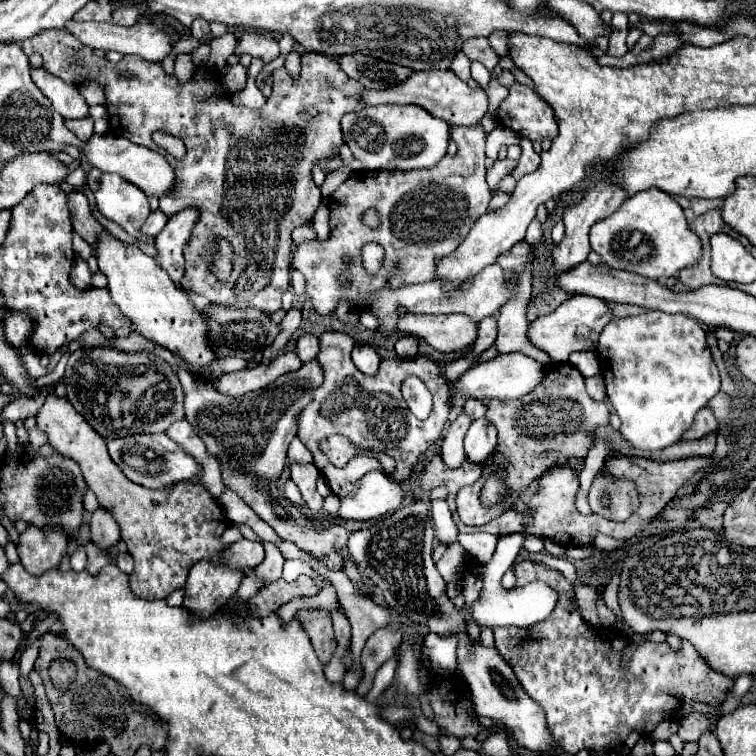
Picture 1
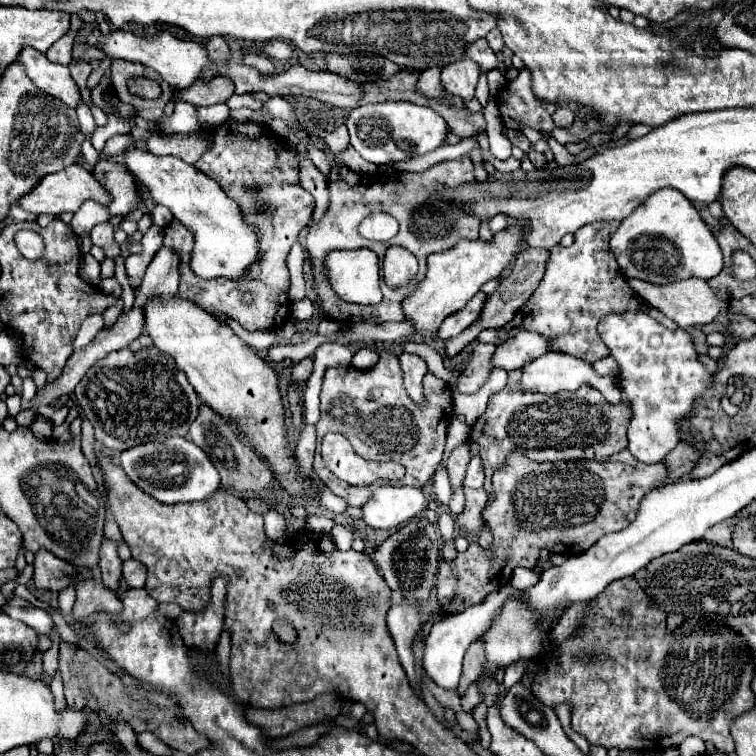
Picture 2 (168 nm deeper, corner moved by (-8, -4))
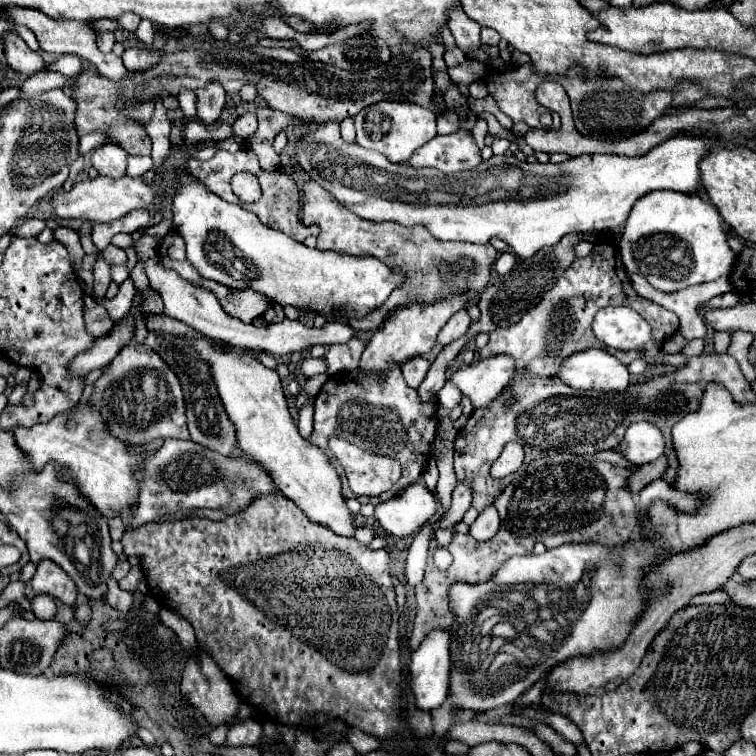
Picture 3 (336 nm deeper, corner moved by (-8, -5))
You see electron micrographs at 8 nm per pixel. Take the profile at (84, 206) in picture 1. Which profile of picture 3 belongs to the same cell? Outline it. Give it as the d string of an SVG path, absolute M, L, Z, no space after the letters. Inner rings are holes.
M108 244L108 246L104 248L102 258L104 258L106 264L110 264L110 266L114 266L114 264L124 264L124 262L126 262L124 250L120 250L118 246L112 246L112 244Z

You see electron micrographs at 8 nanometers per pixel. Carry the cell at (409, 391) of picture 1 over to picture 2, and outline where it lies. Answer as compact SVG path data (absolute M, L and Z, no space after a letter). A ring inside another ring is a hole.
M412 353L400 355L400 367L404 371L404 387L410 397L420 397L422 393L422 379L428 373L426 361Z

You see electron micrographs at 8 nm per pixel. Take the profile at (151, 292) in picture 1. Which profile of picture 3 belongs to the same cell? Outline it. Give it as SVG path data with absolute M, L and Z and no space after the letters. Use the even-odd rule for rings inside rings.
M188 336L182 338L188 340L188 344L194 346L196 354L210 366L212 380L218 388L224 410L236 428L236 438L242 452L250 458L256 458L256 462L260 462L260 466L268 470L276 488L286 498L296 502L310 520L326 524L336 534L354 536L352 514L348 512L342 498L340 478L328 462L328 456L298 434L298 428L288 412L280 376L276 374L276 370L266 368L254 356L236 352L232 346L216 346L214 340L206 336L198 340Z

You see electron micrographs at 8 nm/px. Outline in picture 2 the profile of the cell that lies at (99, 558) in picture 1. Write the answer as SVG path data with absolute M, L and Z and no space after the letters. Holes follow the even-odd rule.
M82 581L76 587L76 603L72 609L72 619L82 621L96 611L106 611L118 617L122 613L120 599L102 587L102 581Z

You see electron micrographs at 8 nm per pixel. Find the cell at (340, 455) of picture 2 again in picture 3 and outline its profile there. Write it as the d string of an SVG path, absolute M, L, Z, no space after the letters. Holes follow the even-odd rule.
M336 436L328 440L328 448L342 464L350 490L358 496L378 496L400 480L400 464L394 458L360 450Z

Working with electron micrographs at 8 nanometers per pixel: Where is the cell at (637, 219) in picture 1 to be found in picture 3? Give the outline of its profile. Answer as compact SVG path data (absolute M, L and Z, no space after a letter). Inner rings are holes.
M654 190L634 202L618 248L626 272L644 276L662 292L676 292L728 276L736 258L726 244L718 210L696 194L670 190Z

